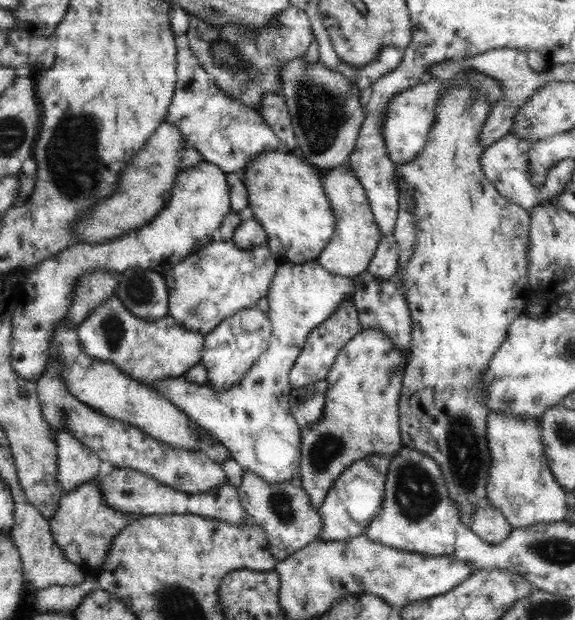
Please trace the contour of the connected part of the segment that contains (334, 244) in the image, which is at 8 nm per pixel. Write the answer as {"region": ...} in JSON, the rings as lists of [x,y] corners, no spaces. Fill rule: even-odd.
{"region":[[[347,164],[322,173],[321,182],[335,221],[328,244],[314,261],[331,274],[353,278],[367,269],[379,241],[379,230],[374,224],[364,190]]]}

